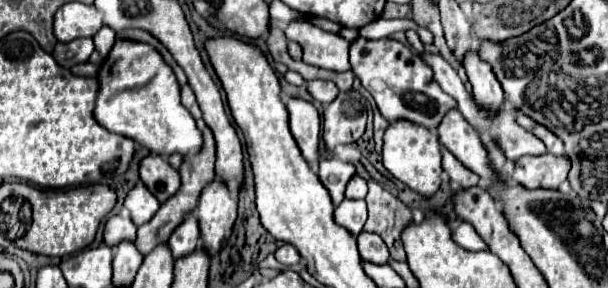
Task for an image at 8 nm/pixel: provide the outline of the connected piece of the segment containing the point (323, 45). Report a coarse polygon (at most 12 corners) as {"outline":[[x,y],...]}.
{"outline":[[307,16],[285,28],[293,60],[351,70],[349,42]]}

